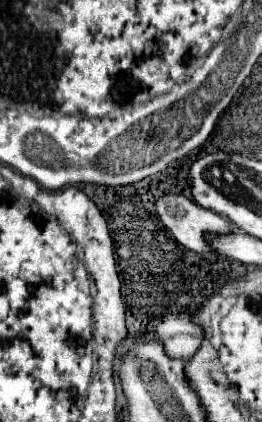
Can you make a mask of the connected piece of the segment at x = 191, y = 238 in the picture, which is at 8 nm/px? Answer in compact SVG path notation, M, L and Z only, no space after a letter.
M166 194L154 202L154 208L170 234L192 252L208 252L208 244L204 242L206 232L224 234L236 230L222 216L200 208L182 194Z

